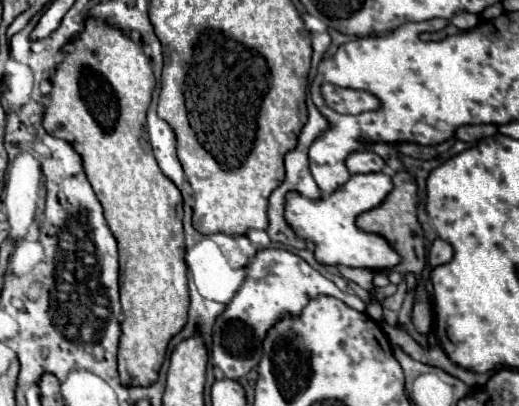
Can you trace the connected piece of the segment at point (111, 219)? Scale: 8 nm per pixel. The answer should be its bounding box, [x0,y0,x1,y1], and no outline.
[43,19,189,387]

